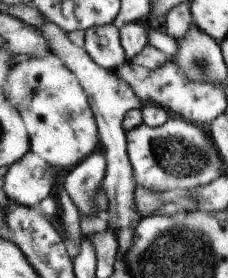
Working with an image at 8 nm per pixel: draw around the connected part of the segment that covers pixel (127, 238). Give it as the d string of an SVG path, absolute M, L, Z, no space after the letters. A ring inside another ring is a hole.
M48 17L45 18L48 21L45 21L36 30L47 40L50 54L59 58L62 64L70 69L82 82L83 89L86 90L89 96L91 109L94 110L94 116L97 118L103 151L108 163L107 175L102 185L110 201L108 226L116 231L121 252L129 251L133 245L136 229L140 226L143 214L136 206L137 184L134 178L134 169L128 156L128 141L123 122L129 110L143 108L146 102L137 97L121 71L109 71L96 64L85 48L80 48L71 41L69 33L60 25L53 23Z

